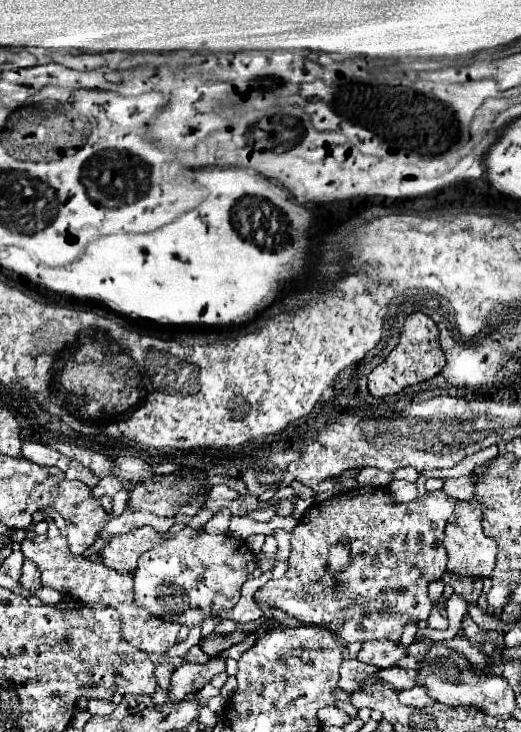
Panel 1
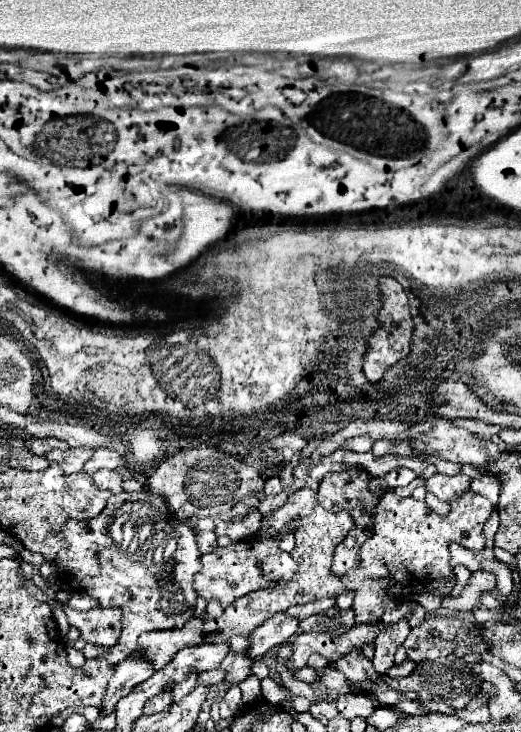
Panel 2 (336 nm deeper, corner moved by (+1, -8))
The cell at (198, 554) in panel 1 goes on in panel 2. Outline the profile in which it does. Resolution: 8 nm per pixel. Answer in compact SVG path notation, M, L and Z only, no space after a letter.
M276 514L262 516L262 526L258 532L258 540L244 540L244 542L232 542L226 548L216 548L210 554L202 556L202 570L194 578L194 590L198 596L210 600L218 598L220 604L226 608L234 600L246 596L248 592L260 590L260 588L270 588L274 586L280 578L288 582L296 572L298 564L288 552L282 552L278 546L278 532L282 530L286 522L278 520Z

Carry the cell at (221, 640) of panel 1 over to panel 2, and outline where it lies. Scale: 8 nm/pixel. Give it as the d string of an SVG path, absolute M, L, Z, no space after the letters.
M130 654L124 662L120 662L116 666L116 676L108 682L104 698L102 698L102 714L108 716L114 712L116 702L120 698L124 698L134 686L138 686L140 682L144 682L152 672L152 666L146 658L142 658L140 654Z

